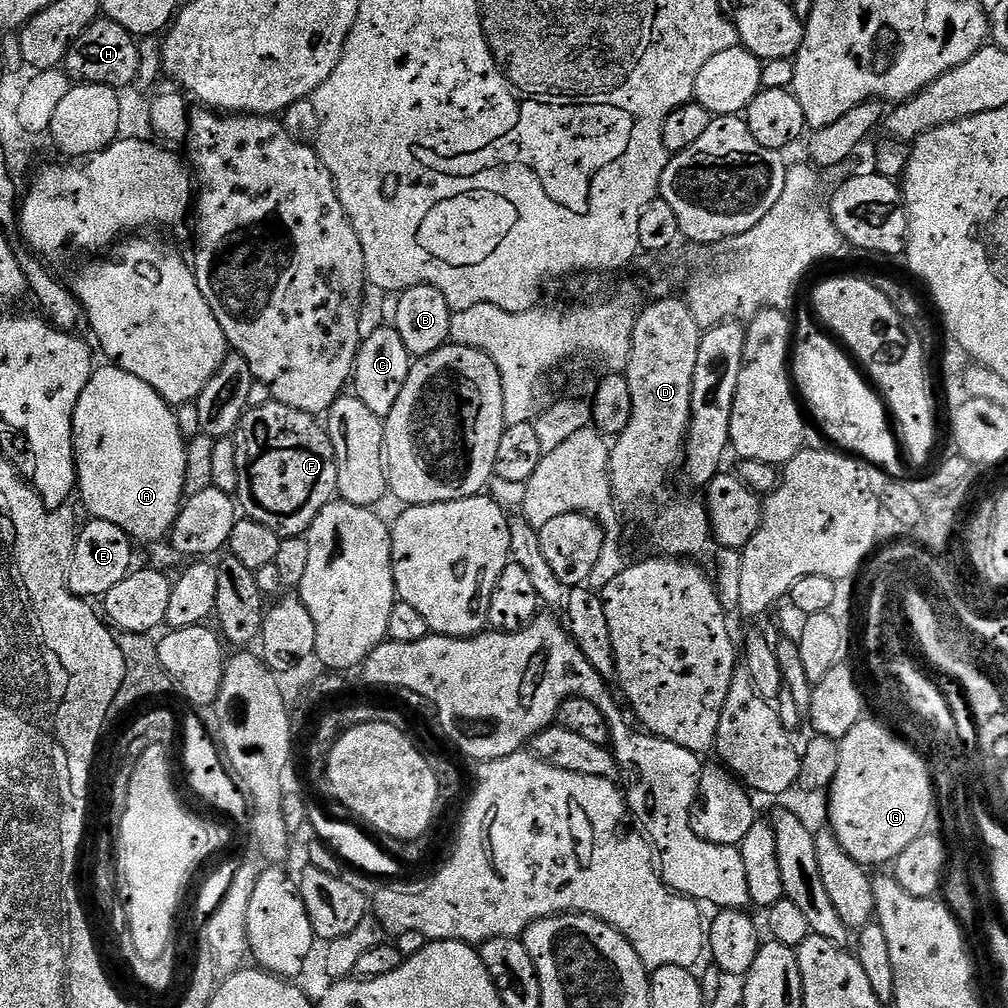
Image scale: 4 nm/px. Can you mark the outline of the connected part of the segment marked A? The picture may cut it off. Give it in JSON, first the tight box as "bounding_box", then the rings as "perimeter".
{"bounding_box":[72,363,187,541],"perimeter":[[[105,363],[105,368],[97,367],[93,371],[91,378],[86,382],[86,390],[78,398],[78,406],[74,410],[72,419],[72,437],[76,447],[76,478],[78,481],[78,496],[84,499],[84,508],[89,513],[89,517],[97,520],[112,520],[116,524],[121,524],[125,532],[132,537],[133,541],[140,540],[160,540],[169,535],[178,518],[181,507],[186,499],[184,483],[187,480],[187,441],[184,438],[175,409],[161,397],[159,391],[150,384],[127,371],[125,368],[117,366],[115,363]]]}

